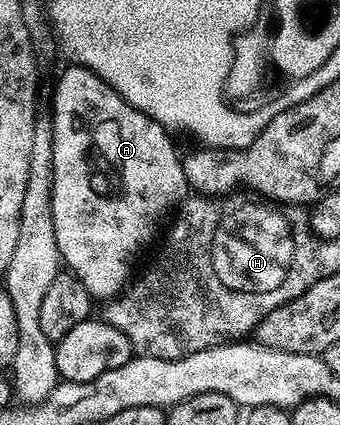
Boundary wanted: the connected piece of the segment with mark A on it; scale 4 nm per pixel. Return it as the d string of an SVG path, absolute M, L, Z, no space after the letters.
M72 64L66 67L57 78L51 111L55 240L62 263L87 288L90 299L113 300L134 277L133 265L160 232L161 221L185 201L190 184L185 179L182 155L177 155L169 139L170 131L139 112L132 101L108 86L95 72Z

